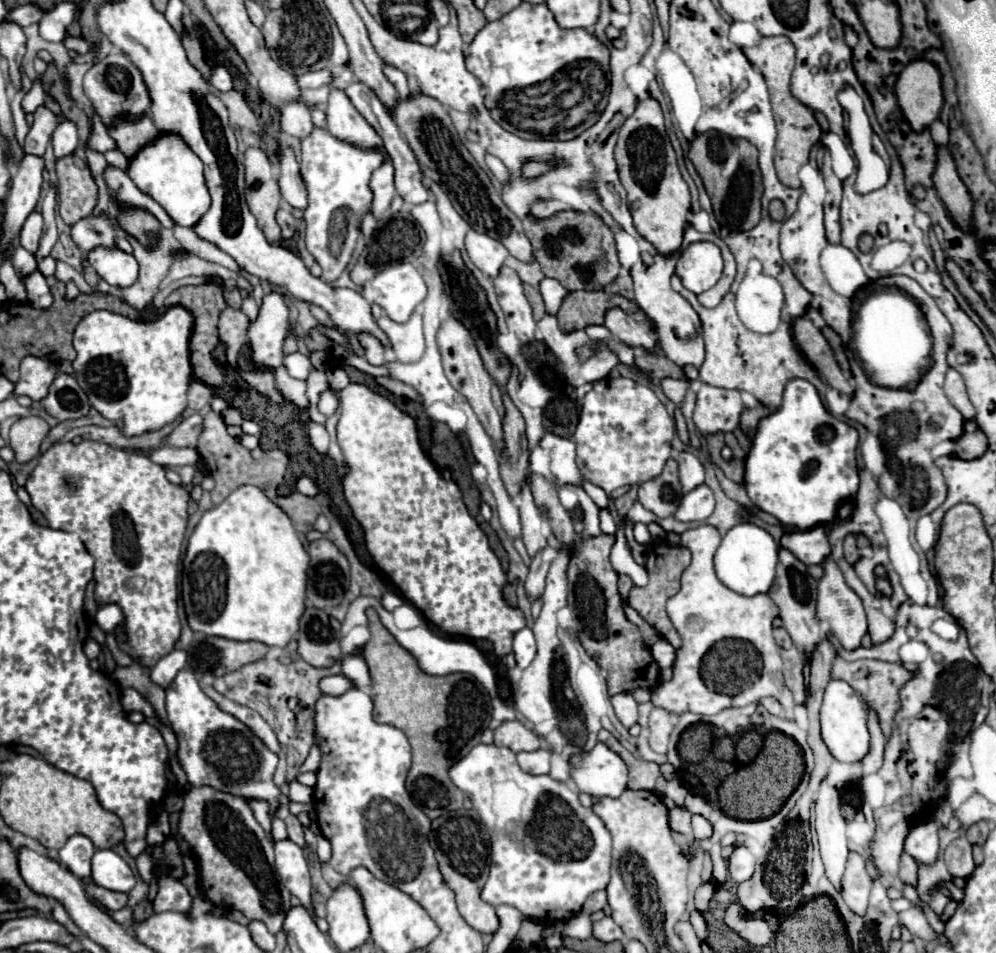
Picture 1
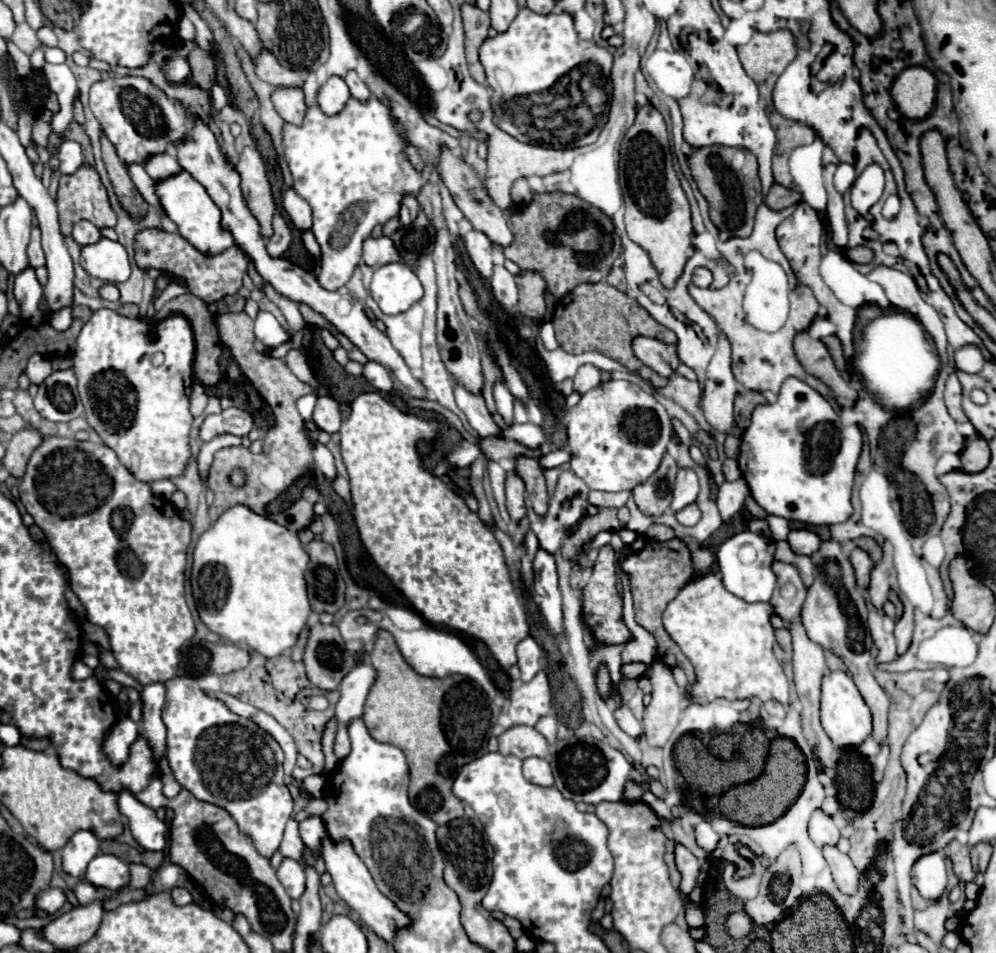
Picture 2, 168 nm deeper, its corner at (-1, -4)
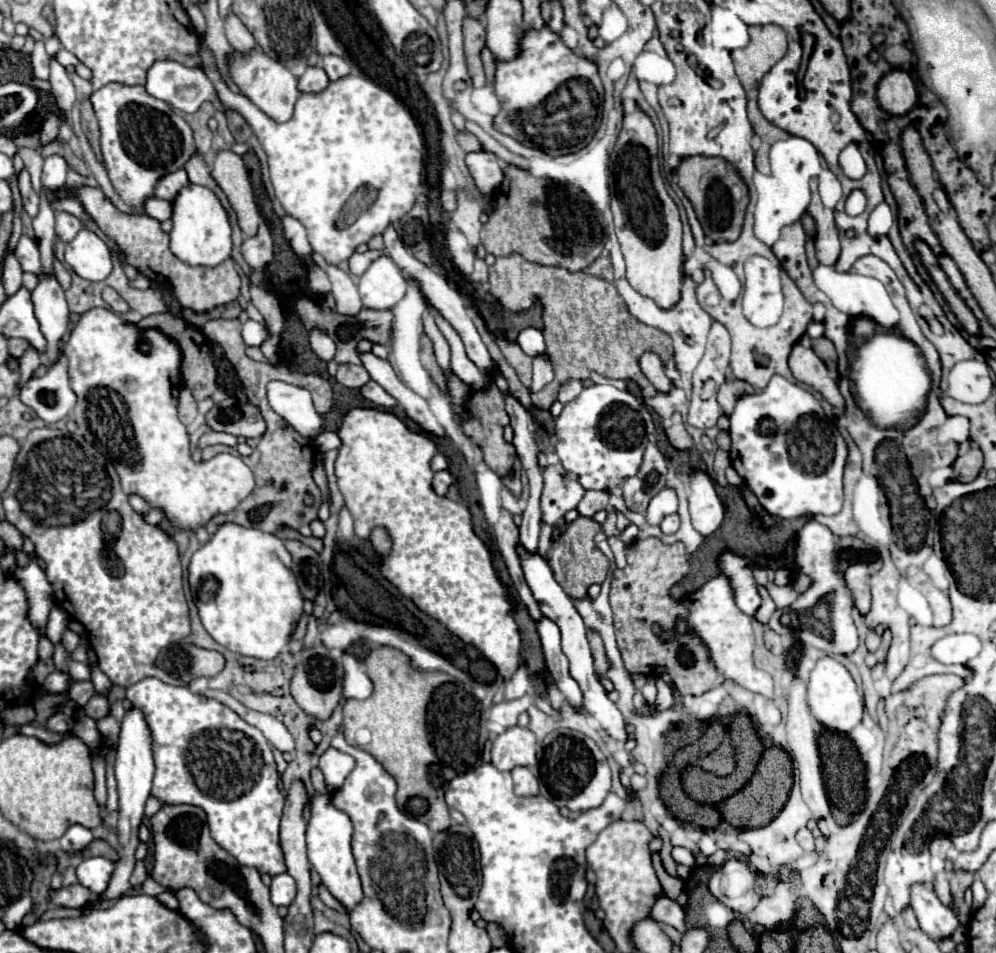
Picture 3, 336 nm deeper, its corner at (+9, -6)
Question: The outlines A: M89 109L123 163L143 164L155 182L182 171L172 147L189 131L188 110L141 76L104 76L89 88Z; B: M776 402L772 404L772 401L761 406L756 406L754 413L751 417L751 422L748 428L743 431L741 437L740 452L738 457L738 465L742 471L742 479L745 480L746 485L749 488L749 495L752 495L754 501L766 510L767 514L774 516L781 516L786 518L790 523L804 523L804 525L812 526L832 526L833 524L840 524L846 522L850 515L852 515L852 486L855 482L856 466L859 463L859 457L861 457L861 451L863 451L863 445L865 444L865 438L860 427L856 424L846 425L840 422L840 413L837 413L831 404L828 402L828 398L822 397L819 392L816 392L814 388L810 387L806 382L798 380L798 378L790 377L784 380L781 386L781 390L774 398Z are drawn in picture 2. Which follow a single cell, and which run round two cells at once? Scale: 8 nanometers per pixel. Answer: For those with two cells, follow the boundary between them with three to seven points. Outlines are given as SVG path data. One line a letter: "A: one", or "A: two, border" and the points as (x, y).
A: two, border (171, 150), (167, 149), (152, 154), (142, 163)
B: one

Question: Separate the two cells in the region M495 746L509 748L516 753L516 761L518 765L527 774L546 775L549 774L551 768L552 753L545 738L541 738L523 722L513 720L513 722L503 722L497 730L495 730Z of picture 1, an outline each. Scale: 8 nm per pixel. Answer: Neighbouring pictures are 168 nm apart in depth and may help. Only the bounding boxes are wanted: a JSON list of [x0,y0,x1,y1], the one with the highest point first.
[[495,722,547,753],[516,746,551,775]]

